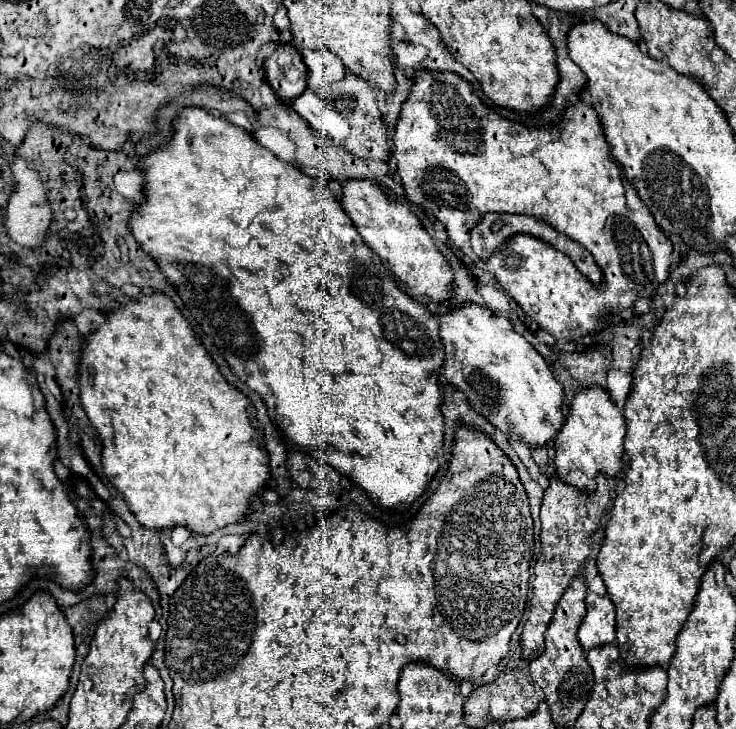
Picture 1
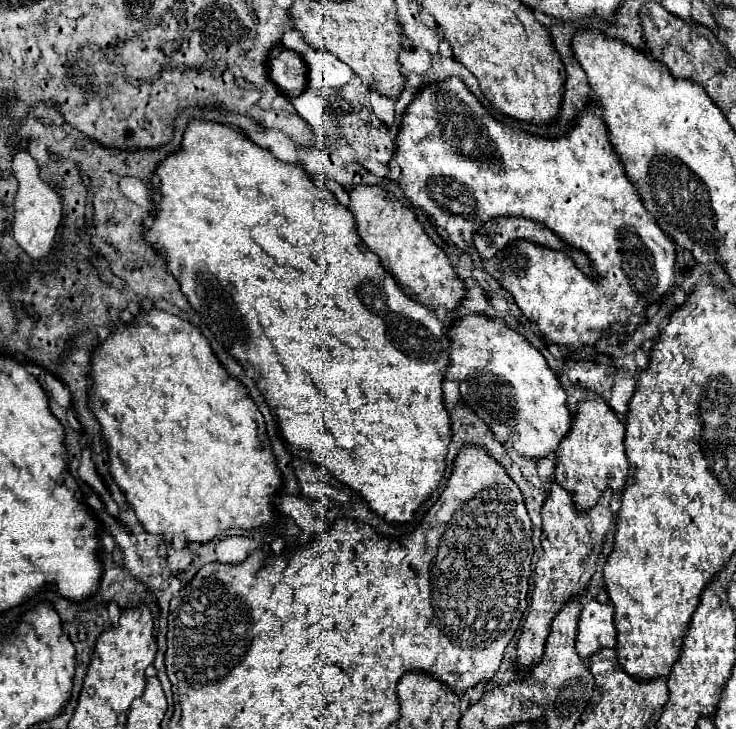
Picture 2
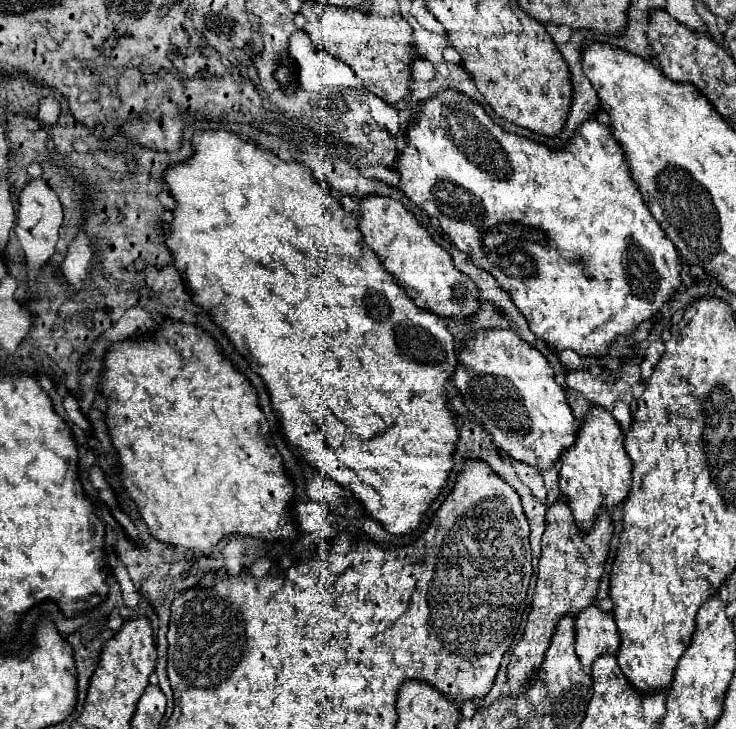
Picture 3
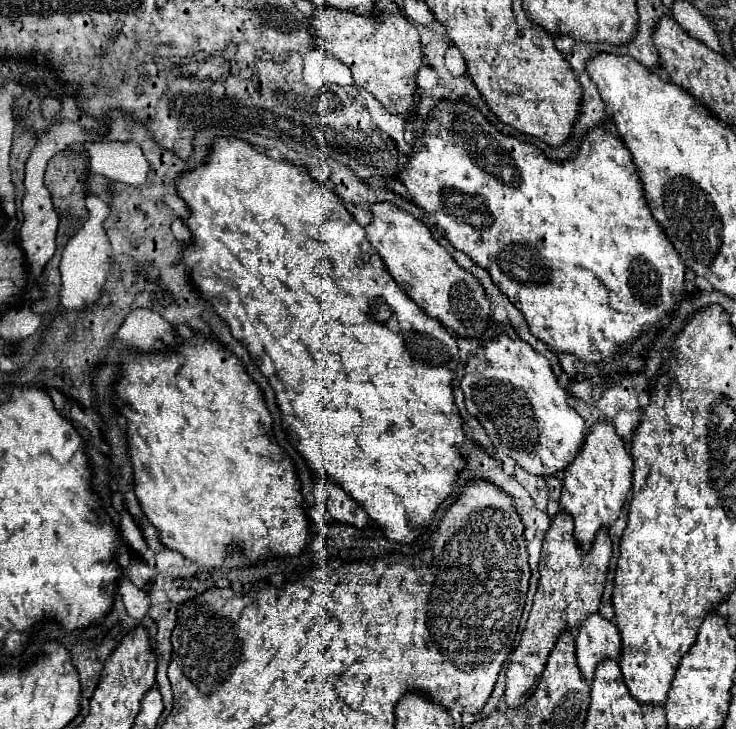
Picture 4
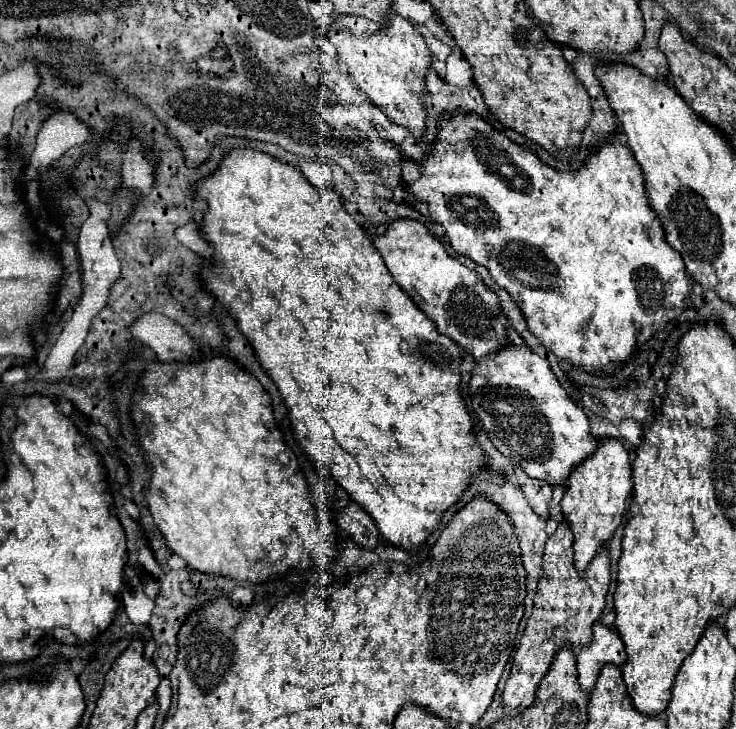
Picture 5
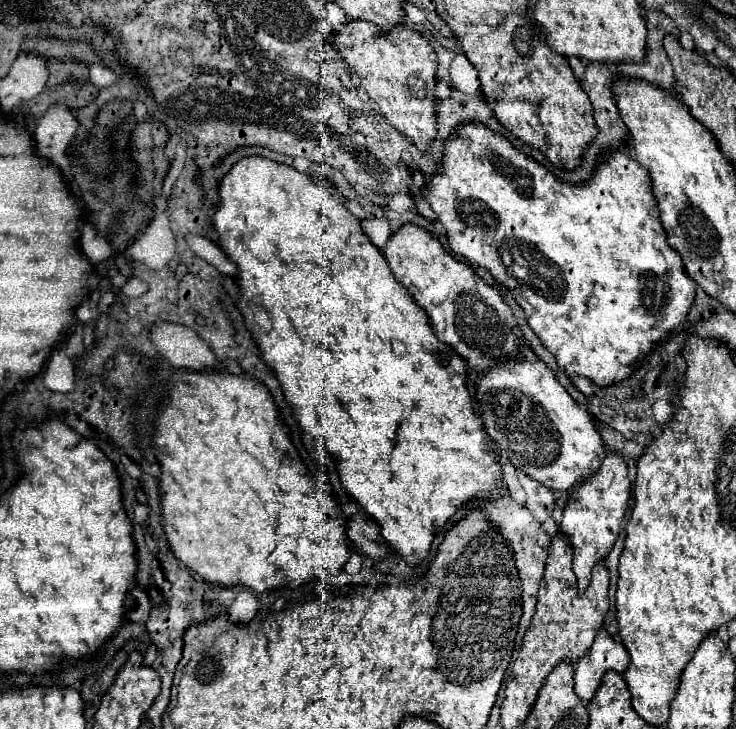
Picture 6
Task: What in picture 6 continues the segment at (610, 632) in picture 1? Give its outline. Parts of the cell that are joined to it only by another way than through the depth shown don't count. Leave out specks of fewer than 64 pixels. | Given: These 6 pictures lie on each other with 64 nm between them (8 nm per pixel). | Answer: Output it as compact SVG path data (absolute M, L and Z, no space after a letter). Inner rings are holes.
M602 628L596 634L596 640L592 648L586 652L586 656L576 662L574 692L584 704L590 704L598 686L602 684L604 674L608 670L624 674L628 664L630 664L630 656L626 648L616 638L610 638L608 632Z

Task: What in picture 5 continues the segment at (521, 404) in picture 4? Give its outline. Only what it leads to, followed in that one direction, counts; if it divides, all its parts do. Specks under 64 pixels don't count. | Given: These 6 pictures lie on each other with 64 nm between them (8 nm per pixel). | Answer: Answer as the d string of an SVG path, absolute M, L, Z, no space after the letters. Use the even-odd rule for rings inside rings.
M506 346L498 350L494 356L476 362L468 386L468 396L468 408L480 420L482 430L488 434L494 446L506 458L518 464L530 478L544 480L550 486L564 486L568 482L570 472L574 472L580 466L580 462L592 456L594 448L598 448L598 440L590 432L586 412L570 400L568 392L560 386L558 378L550 370L548 360L534 354L528 346Z

